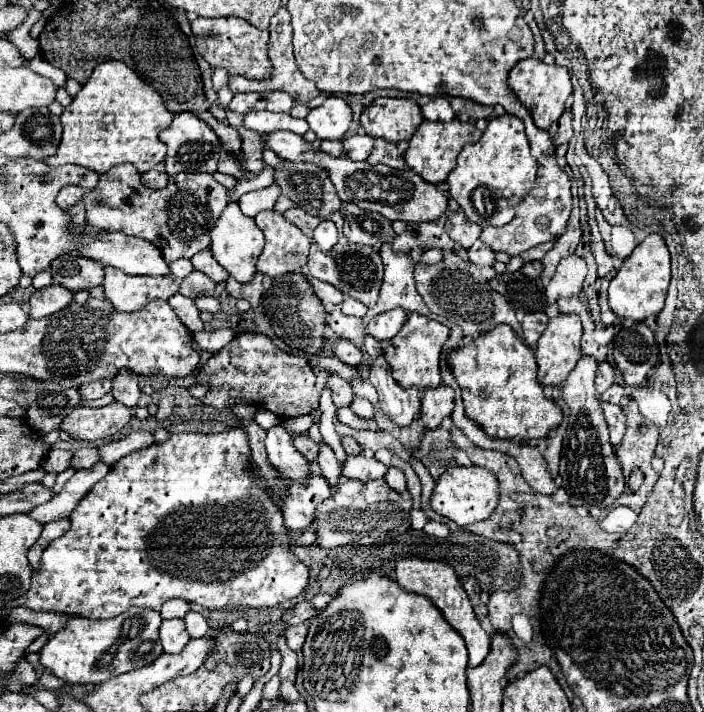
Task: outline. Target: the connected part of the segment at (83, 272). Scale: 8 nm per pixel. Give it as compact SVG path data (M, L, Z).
M70 252L56 258L50 266L50 272L54 284L78 292L78 290L90 290L94 286L100 286L104 276L104 266L92 258L84 258L76 252Z

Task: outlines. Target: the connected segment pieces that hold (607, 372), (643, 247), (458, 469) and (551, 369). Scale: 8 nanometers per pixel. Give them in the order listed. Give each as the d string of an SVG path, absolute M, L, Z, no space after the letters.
M600 362L596 370L596 390L598 394L604 394L614 384L614 368L608 362Z
M660 234L646 236L630 254L628 260L620 266L618 274L612 278L608 288L608 304L610 310L618 316L644 320L646 316L658 314L664 308L666 292L670 282L670 254Z
M452 466L438 476L430 506L434 512L454 520L458 526L486 520L498 504L498 480L496 476L480 466Z
M558 314L550 318L536 344L540 384L560 386L580 360L582 322L576 314Z

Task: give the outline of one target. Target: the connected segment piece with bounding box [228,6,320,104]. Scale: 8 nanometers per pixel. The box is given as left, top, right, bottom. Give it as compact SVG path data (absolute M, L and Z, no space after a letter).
M282 6L274 16L272 16L272 22L270 22L270 46L268 46L268 54L270 54L270 60L274 64L274 70L272 70L272 76L268 80L248 80L248 78L242 78L242 76L230 76L230 90L234 94L238 92L258 92L262 94L264 90L282 90L286 94L290 94L294 98L294 102L298 104L308 104L310 100L314 100L320 90L316 88L314 82L306 80L302 76L302 72L298 70L296 66L296 60L292 56L292 28L290 28L290 14L288 10Z

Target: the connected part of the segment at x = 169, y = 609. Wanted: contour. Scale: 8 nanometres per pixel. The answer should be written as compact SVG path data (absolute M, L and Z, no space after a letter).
M168 600L162 606L160 614L162 614L162 618L184 618L188 614L188 610L190 610L188 602L184 602L184 600Z

